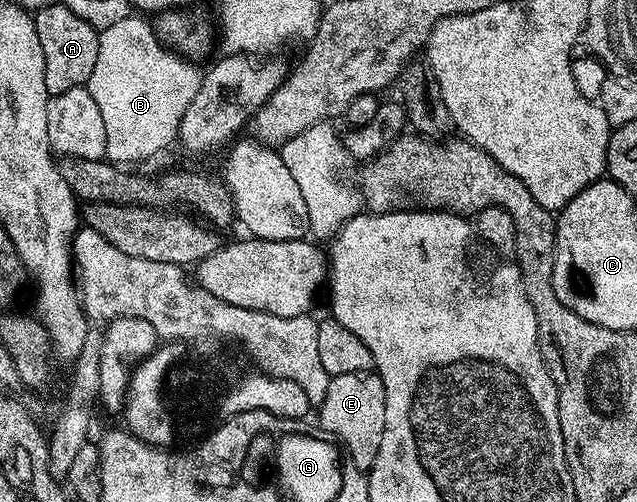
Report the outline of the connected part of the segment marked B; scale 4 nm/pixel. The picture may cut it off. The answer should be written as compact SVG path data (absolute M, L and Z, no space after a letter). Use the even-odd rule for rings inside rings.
M132 16L128 20L104 28L98 35L98 51L96 52L96 68L92 68L92 76L86 81L86 90L96 100L100 108L100 116L104 119L104 132L108 135L106 158L115 164L134 164L145 158L154 158L161 150L175 145L180 128L180 120L184 112L188 112L188 104L192 104L196 92L200 92L203 71L197 70L193 61L170 49L158 36L153 25L142 16Z

